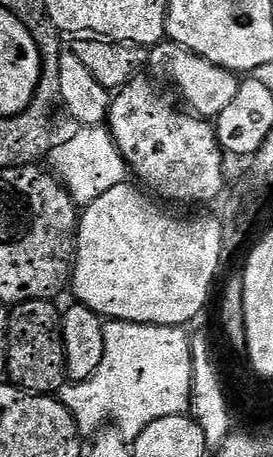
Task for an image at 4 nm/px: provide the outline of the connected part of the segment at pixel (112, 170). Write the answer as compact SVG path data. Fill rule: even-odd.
M106 125L85 126L76 131L72 138L51 147L49 166L63 187L71 193L71 199L76 204L86 204L109 192L109 188L122 183L123 173L126 175L129 167L118 152L112 152L111 132ZM109 152L111 154L107 154Z

